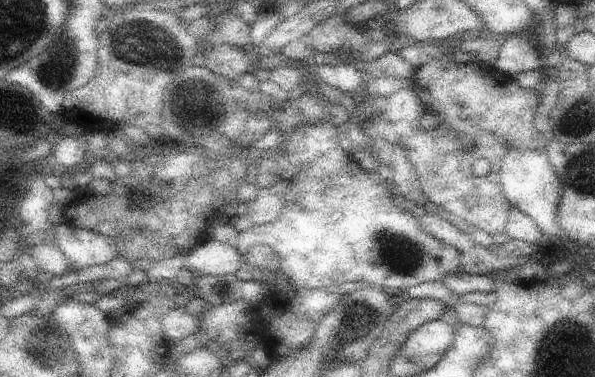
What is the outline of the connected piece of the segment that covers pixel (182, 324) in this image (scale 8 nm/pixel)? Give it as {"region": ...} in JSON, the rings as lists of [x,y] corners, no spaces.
{"region":[[[181,304],[178,307],[173,307],[162,318],[161,324],[170,340],[180,341],[200,332],[202,318],[203,315],[194,316],[184,304]]]}

